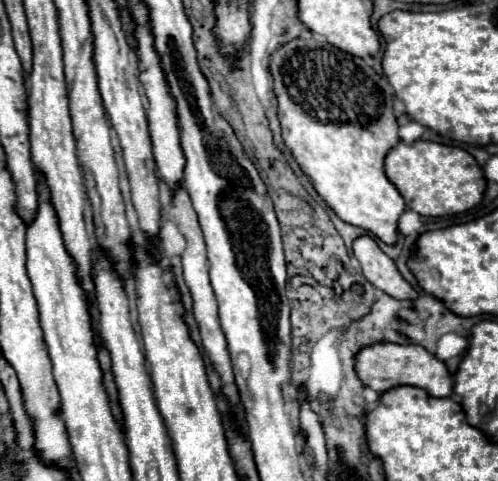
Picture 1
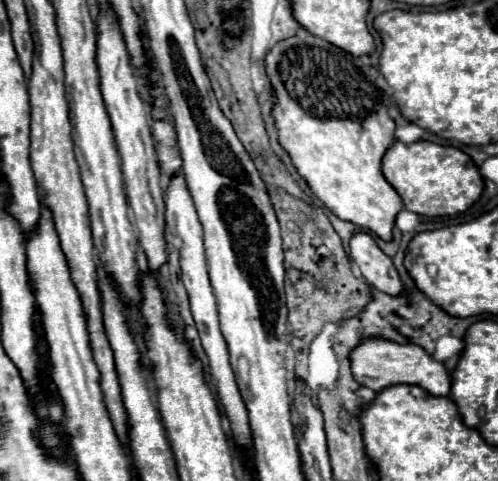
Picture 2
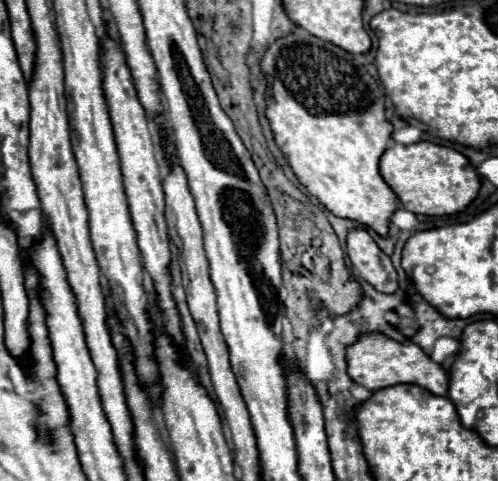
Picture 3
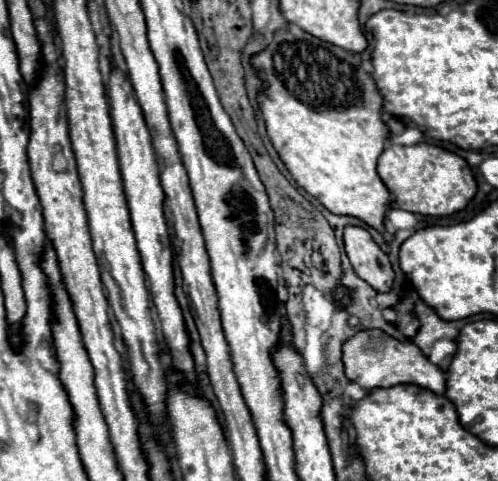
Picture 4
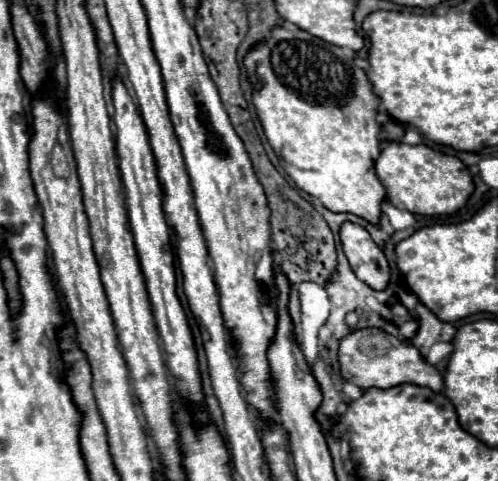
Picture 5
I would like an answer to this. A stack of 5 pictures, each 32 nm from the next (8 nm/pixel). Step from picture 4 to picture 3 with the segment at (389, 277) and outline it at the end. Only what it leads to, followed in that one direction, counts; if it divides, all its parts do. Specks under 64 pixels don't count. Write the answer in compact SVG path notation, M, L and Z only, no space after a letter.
M352 228L346 236L346 250L352 266L356 266L360 278L372 284L378 292L392 294L398 288L396 270L390 258L378 248L372 236L364 228Z

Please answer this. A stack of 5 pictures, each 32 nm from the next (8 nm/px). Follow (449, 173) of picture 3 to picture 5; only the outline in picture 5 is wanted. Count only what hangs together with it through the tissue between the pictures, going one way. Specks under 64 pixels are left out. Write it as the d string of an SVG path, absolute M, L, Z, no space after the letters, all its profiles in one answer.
M388 142L376 160L376 176L380 178L386 198L400 210L422 216L452 214L460 210L474 192L474 182L468 168L456 158L436 152L424 144L408 146L404 142Z

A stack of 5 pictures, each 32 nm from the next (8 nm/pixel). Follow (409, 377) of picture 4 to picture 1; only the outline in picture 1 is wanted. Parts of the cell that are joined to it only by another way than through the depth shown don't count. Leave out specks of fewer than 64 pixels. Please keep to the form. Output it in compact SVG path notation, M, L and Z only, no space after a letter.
M380 342L380 344L370 344L360 348L360 352L356 352L356 374L360 376L362 384L366 384L368 388L376 390L376 392L386 392L394 386L418 386L422 390L426 390L430 396L450 396L452 394L452 386L454 380L446 368L444 362L436 360L436 356L432 356L430 352L426 352L422 346L418 344L392 344L392 342Z

